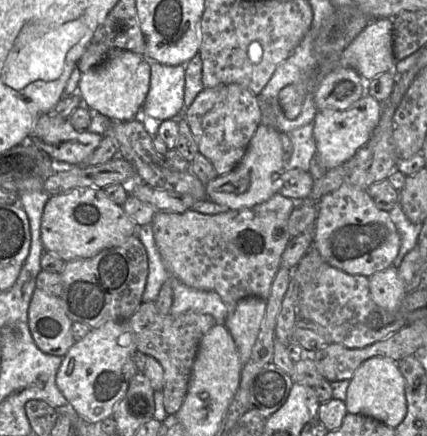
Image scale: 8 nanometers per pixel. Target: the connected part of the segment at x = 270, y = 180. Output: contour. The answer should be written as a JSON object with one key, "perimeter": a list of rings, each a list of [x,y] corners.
{"perimeter":[[[260,124],[240,163],[226,175],[218,176],[205,184],[208,200],[229,210],[252,209],[278,193],[280,177],[286,169],[280,134],[275,127]]]}

